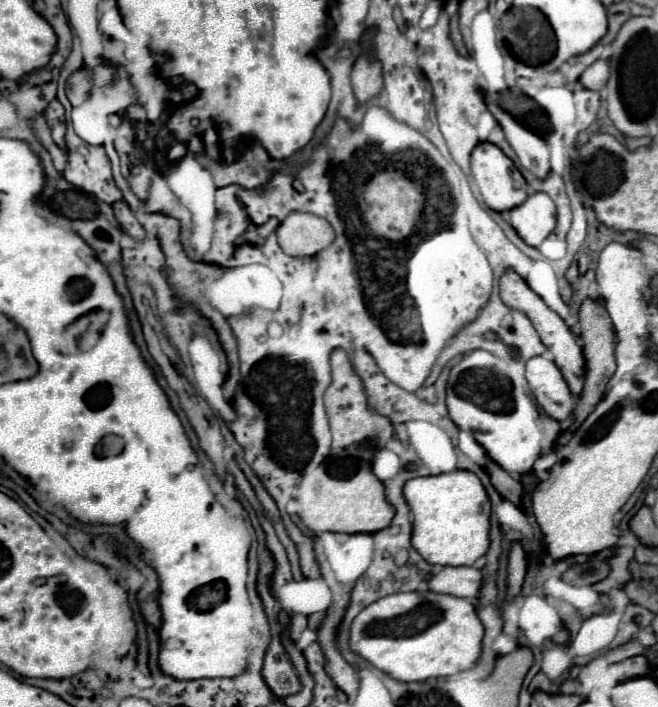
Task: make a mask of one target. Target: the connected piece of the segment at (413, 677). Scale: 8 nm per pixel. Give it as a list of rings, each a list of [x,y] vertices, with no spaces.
[[[432,590],[390,594],[366,606],[354,618],[350,628],[350,646],[374,668],[390,674],[400,682],[422,682],[428,678],[458,674],[462,670],[474,668],[476,660],[480,658],[484,628],[480,620],[476,620],[476,608],[472,602],[477,601],[477,597],[458,598],[450,594],[438,594]]]

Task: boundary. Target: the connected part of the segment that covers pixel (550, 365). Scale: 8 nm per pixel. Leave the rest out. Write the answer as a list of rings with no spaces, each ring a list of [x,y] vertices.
[[[534,356],[526,362],[526,380],[542,410],[558,422],[572,418],[574,398],[572,392],[556,368],[556,364],[544,356]]]

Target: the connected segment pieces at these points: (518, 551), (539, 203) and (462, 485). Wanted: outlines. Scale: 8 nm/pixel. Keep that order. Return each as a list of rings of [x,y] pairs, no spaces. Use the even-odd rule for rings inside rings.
[[[514,544],[510,550],[510,564],[508,564],[508,596],[516,596],[520,592],[524,574],[526,574],[526,556],[520,544]]]
[[[536,192],[522,206],[510,210],[510,224],[528,246],[538,248],[556,226],[556,204],[548,194]]]
[[[454,470],[438,476],[412,478],[404,486],[404,498],[414,514],[414,530],[412,530],[412,546],[418,554],[438,566],[472,566],[478,558],[482,558],[490,548],[490,498],[486,488],[478,480],[474,472]]]

